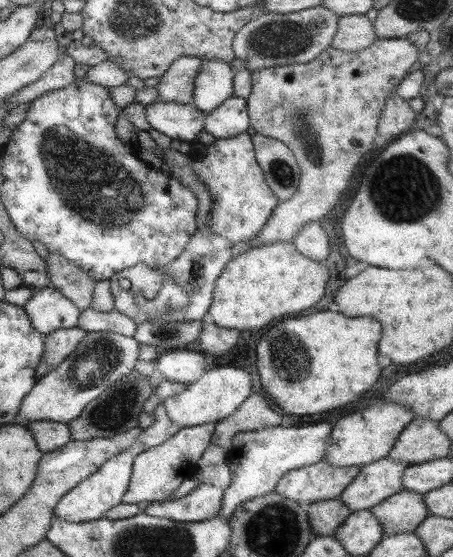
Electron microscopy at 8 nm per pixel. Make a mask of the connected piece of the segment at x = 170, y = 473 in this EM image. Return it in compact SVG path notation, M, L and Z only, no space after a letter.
M214 423L180 428L165 442L140 452L132 462L129 485L121 497L121 504L143 506L155 502L168 502L169 495L190 476L187 467L195 466L209 445Z

